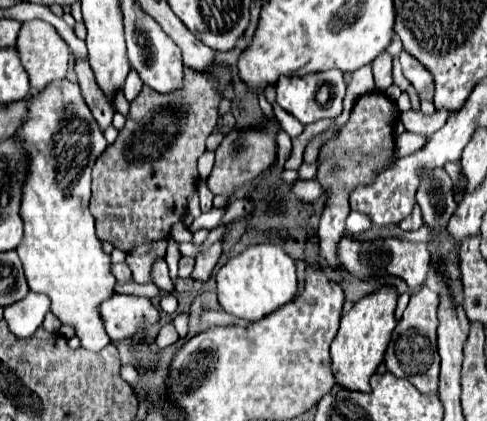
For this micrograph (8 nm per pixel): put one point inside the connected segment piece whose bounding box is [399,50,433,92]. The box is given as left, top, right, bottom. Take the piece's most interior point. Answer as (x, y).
(417, 74)

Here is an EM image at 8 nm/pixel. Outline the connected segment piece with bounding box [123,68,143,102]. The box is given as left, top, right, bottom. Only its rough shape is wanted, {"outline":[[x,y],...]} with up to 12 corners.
{"outline":[[131,68],[123,88],[125,98],[131,102],[139,94],[143,82],[137,70]]}

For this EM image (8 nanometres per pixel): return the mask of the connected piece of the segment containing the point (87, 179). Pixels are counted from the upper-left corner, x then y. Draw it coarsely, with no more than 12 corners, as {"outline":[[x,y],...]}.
{"outline":[[78,83],[33,96],[17,246],[81,348],[111,340],[111,256],[89,212],[107,148]]}

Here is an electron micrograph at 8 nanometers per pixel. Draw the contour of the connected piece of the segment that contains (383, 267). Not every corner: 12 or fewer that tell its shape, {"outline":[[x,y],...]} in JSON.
{"outline":[[343,238],[337,258],[361,280],[393,274],[413,292],[431,270],[427,244]]}

